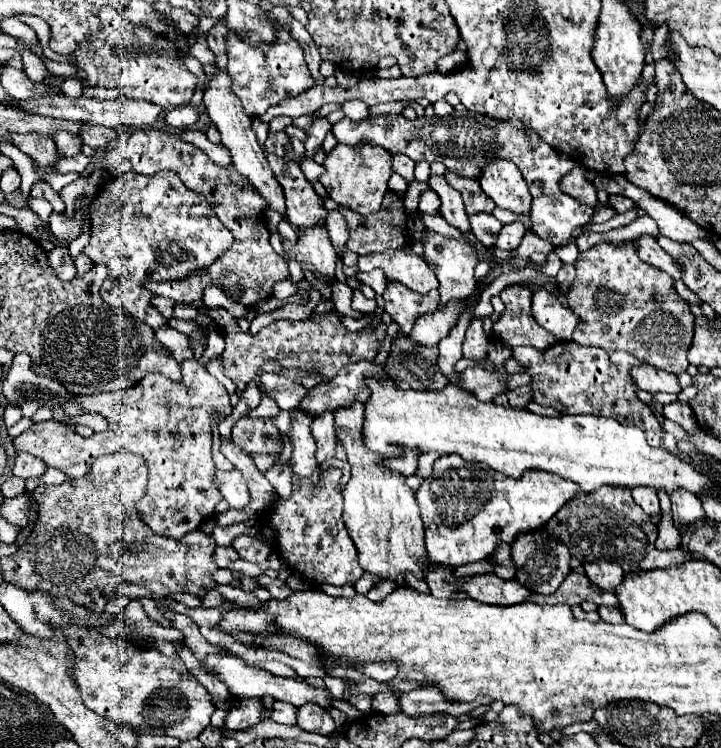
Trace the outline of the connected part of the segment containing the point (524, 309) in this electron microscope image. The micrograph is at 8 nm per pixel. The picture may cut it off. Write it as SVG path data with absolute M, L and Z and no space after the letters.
M512 284L500 292L500 300L506 310L500 314L500 320L494 324L494 340L516 348L520 344L536 346L546 350L556 342L556 338L536 324L530 312L532 290L522 284Z

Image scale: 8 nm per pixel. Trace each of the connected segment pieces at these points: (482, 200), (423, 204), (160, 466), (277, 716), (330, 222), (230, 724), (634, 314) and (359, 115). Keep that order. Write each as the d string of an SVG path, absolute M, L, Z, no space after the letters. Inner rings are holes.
M446 172L446 180L448 184L458 190L464 198L464 206L468 214L476 214L476 212L492 212L496 206L492 204L492 200L488 200L488 196L484 196L484 190L480 188L478 180L472 178L464 178L458 176L454 172Z
M424 190L422 196L420 196L418 210L420 210L422 214L440 216L440 198L436 196L436 192L432 192L432 190Z
M196 360L182 362L180 382L172 382L160 374L148 374L136 386L126 390L76 396L76 402L64 404L64 412L68 416L78 416L82 412L102 414L108 420L108 430L90 438L82 438L72 426L62 426L54 420L48 420L34 424L30 430L16 436L14 448L40 458L48 468L58 468L74 480L88 476L92 462L104 455L124 450L144 458L148 464L150 486L136 507L142 514L142 520L156 534L180 538L214 515L222 496L216 488L216 482L212 480L216 468L212 462L210 424L214 412L230 416L232 406L226 388Z
M275 700L271 719L276 723L293 726L297 722L297 708L290 703Z
M332 210L326 220L326 226L328 226L328 234L332 236L332 244L336 248L336 254L338 254L338 258L342 258L342 248L346 246L346 220L344 220L344 216L338 210Z
M258 698L242 700L242 702L234 704L232 710L228 712L228 716L224 720L224 728L228 728L228 730L252 728L254 724L260 722L262 710L264 710L264 706L262 706L262 702Z
M634 242L596 244L580 252L574 266L576 278L566 294L568 308L580 318L572 334L574 342L606 350L624 350L672 374L688 368L686 354L692 346L696 316L690 304L676 292L672 278L638 258Z
M352 100L352 102L342 104L342 110L344 110L346 118L350 118L354 122L358 122L358 120L362 120L362 118L368 116L368 106L362 104L360 100Z

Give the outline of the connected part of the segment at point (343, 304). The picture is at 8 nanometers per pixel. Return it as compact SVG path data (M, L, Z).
M334 282L332 284L332 298L334 298L334 308L338 308L338 312L346 314L346 316L354 316L354 318L362 318L362 312L352 310L350 302L352 302L352 288L344 282Z

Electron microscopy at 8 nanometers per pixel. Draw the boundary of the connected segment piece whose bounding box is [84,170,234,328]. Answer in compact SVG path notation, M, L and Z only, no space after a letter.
M164 170L152 176L144 176L138 172L120 174L92 204L92 238L84 248L84 254L94 264L106 264L110 268L108 278L102 284L102 298L114 308L124 308L138 320L146 322L150 328L160 328L166 324L164 316L152 306L152 292L144 288L146 282L166 282L166 280L182 280L196 270L204 270L216 262L224 250L232 246L234 236L224 228L212 212L212 206L190 188L184 188L184 182Z

